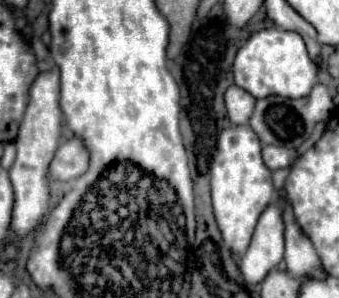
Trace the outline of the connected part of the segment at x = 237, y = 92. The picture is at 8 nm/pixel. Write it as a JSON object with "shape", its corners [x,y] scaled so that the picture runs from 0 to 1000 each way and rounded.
{"shape":[[[681,285],[664,312],[664,352],[670,352],[670,379],[687,419],[729,419],[735,393],[752,366],[752,326],[740,312],[729,312],[723,299]]]}

